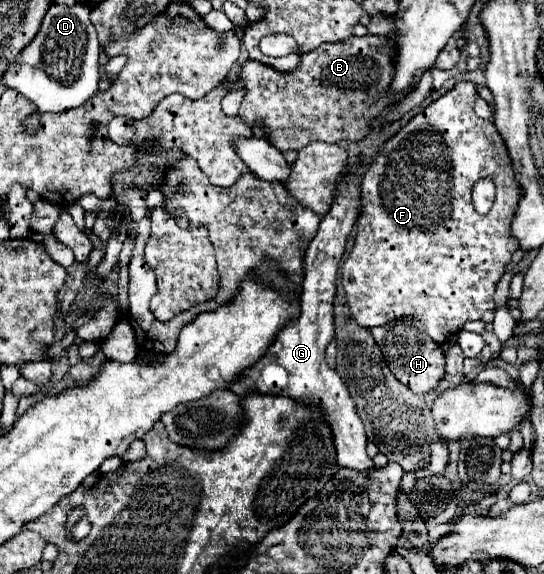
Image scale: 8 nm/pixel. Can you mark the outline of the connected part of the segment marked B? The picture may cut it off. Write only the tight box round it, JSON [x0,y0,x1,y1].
[238,36,392,150]

